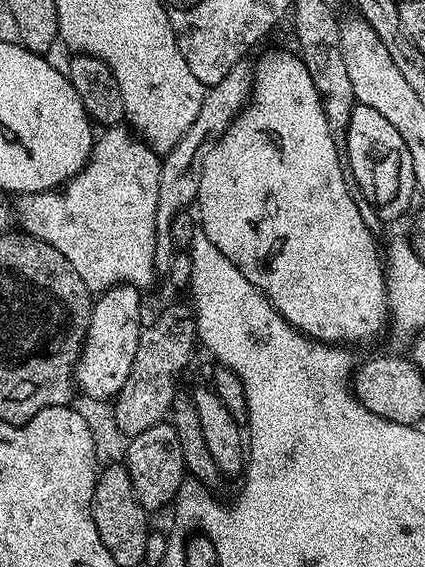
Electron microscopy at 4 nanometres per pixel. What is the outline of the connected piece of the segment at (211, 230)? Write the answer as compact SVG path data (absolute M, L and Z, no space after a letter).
M283 51L269 59L263 60L253 71L253 94L246 107L235 116L231 128L225 132L219 142L212 146L203 159L203 172L197 200L197 219L201 229L213 245L278 309L279 315L289 321L291 327L296 327L308 339L317 339L321 343L332 345L352 345L351 343L367 343L375 339L389 323L389 308L387 306L387 277L385 263L381 258L381 247L375 244L376 232L370 231L361 221L361 213L357 210L357 201L347 188L349 175L341 165L339 156L340 144L333 138L329 122L326 120L325 109L322 108L322 97L318 95L317 86L313 83L309 69L303 64L298 54L289 55Z

